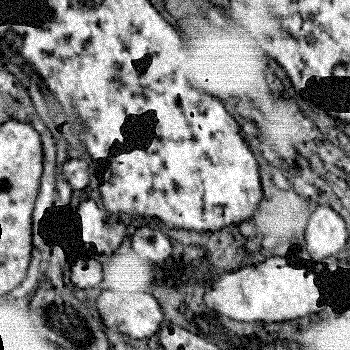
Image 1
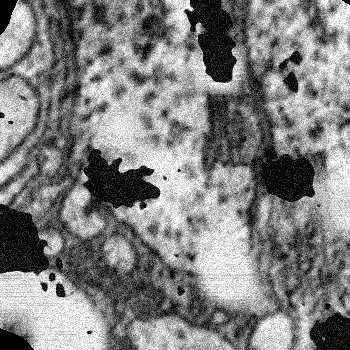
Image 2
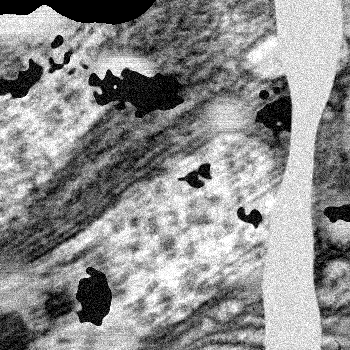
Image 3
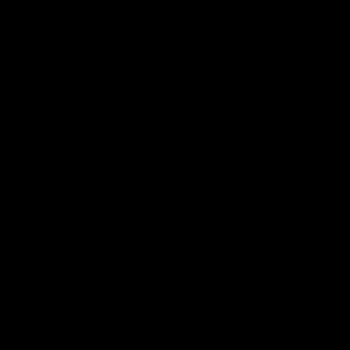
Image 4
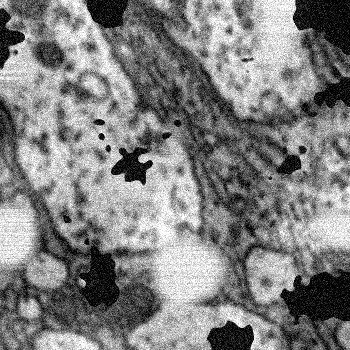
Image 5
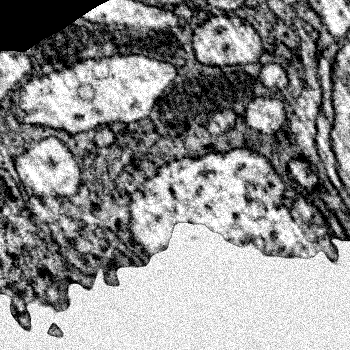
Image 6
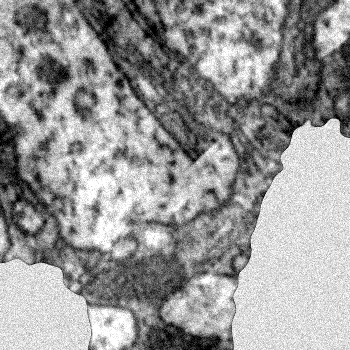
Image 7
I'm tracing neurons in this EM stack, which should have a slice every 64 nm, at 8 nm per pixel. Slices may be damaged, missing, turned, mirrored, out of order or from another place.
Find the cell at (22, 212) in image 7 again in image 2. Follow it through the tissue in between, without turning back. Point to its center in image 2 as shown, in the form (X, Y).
(50, 159)

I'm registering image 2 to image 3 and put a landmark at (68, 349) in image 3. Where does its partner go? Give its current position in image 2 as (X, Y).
(113, 10)

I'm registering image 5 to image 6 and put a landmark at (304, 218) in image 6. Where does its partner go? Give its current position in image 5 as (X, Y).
(36, 161)

